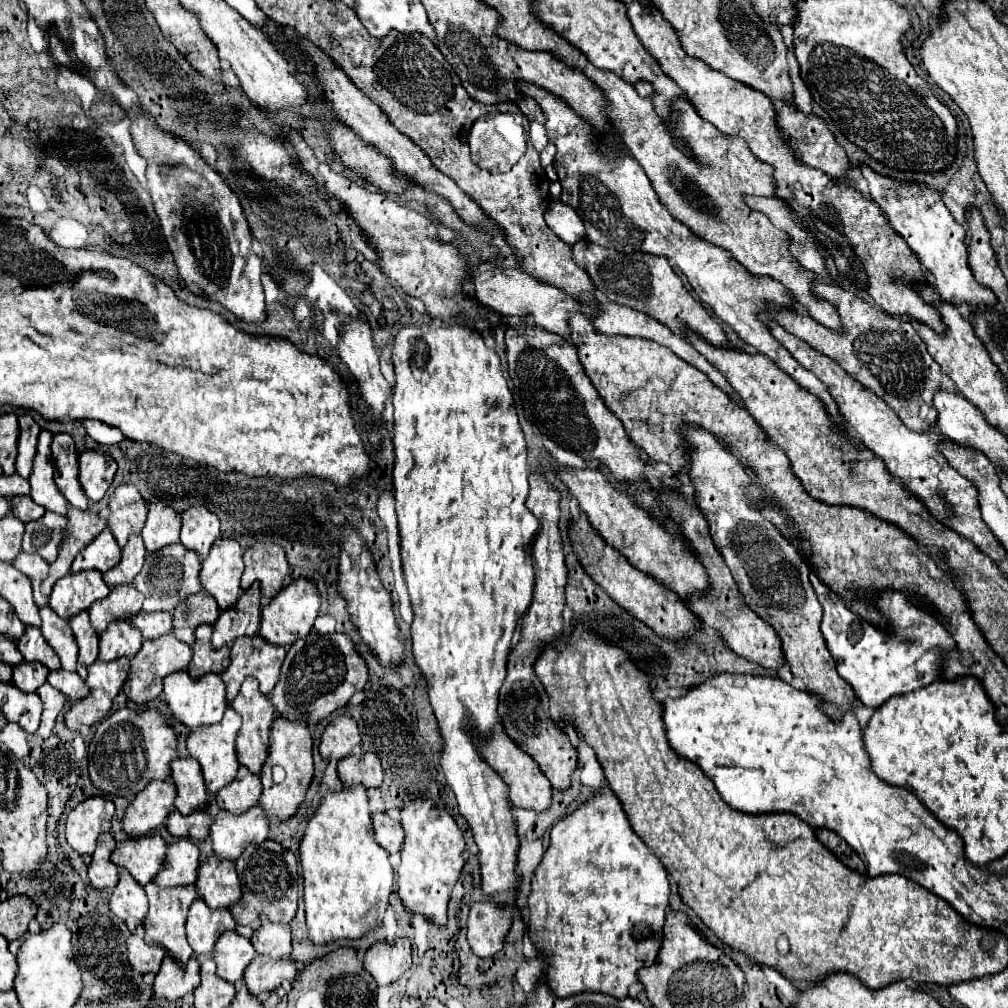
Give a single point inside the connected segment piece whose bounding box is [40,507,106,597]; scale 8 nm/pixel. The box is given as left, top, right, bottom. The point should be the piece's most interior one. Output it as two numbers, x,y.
83,526

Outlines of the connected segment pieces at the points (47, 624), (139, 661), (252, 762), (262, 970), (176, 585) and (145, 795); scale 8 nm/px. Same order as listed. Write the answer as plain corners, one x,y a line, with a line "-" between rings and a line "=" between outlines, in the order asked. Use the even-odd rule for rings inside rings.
50,605
40,607
42,617
42,635
48,641
48,645
56,651
60,657
62,669
76,671
76,659
78,659
78,645
74,641
74,633
70,629
70,623
62,617
58,617
=
168,633
164,637
156,637
156,639
146,639
142,649
138,651
138,655
132,659
130,673
124,683
124,693
134,703
148,703
148,701
156,699
162,691
162,679
174,671
184,671
190,663
190,657
192,657
190,645
178,641
174,637
174,633
=
246,677
244,683
242,683
242,689
240,693
236,695
236,699
230,703
232,709
242,717
242,727
240,727
240,733
236,737
236,753
238,753
238,761
240,765
248,767
252,773
260,773
260,767
262,767
262,761
266,759
266,743
268,743
268,731
270,731
270,725
276,717
276,709
272,705
272,701
268,701
268,697
264,693
260,693
258,689
258,681
254,677
=
256,955
244,973
244,983
248,985
250,993
262,995
280,987
282,981
294,979
296,975
298,975
296,961
=
182,543
166,545
154,553
146,553
146,561
138,577
134,579
134,587
146,597
144,611
172,611
180,605
188,595
198,593
200,585
200,557
192,549
186,549
=
150,781
126,809
122,829
128,835
146,835
164,825
170,811
174,811
176,795
178,789
174,781

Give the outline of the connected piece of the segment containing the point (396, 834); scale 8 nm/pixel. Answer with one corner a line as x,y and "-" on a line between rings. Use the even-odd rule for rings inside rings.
374,813
374,837
378,845
382,845
388,853
398,853
404,843
404,829
400,821
390,819
386,813

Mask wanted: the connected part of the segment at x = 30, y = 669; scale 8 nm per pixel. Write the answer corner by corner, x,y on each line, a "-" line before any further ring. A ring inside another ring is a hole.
22,661
12,667
14,671
14,685
26,693
36,691
42,683
46,683
48,669
46,665
40,665
38,661

